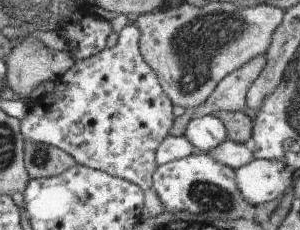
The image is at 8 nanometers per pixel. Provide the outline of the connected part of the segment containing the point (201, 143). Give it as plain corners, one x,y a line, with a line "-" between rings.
212,115
191,119
185,128
184,136
195,150
199,149
203,153
221,146
228,139
223,122

